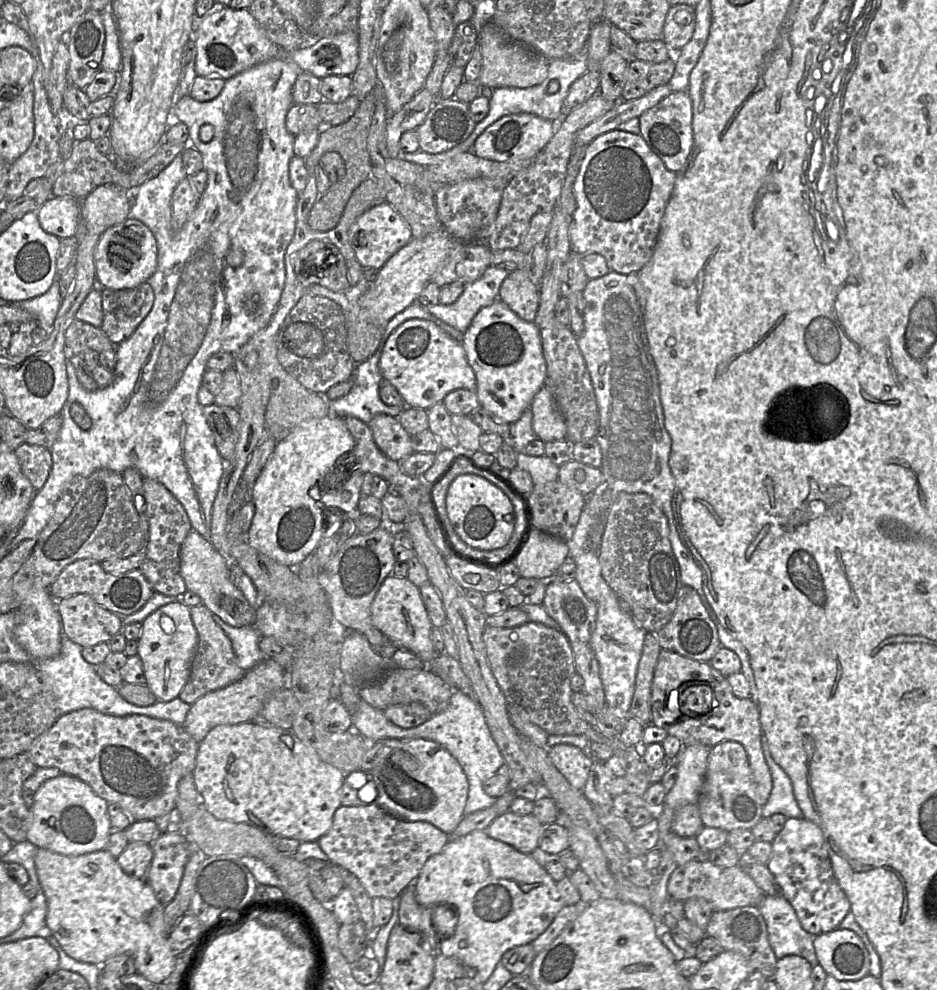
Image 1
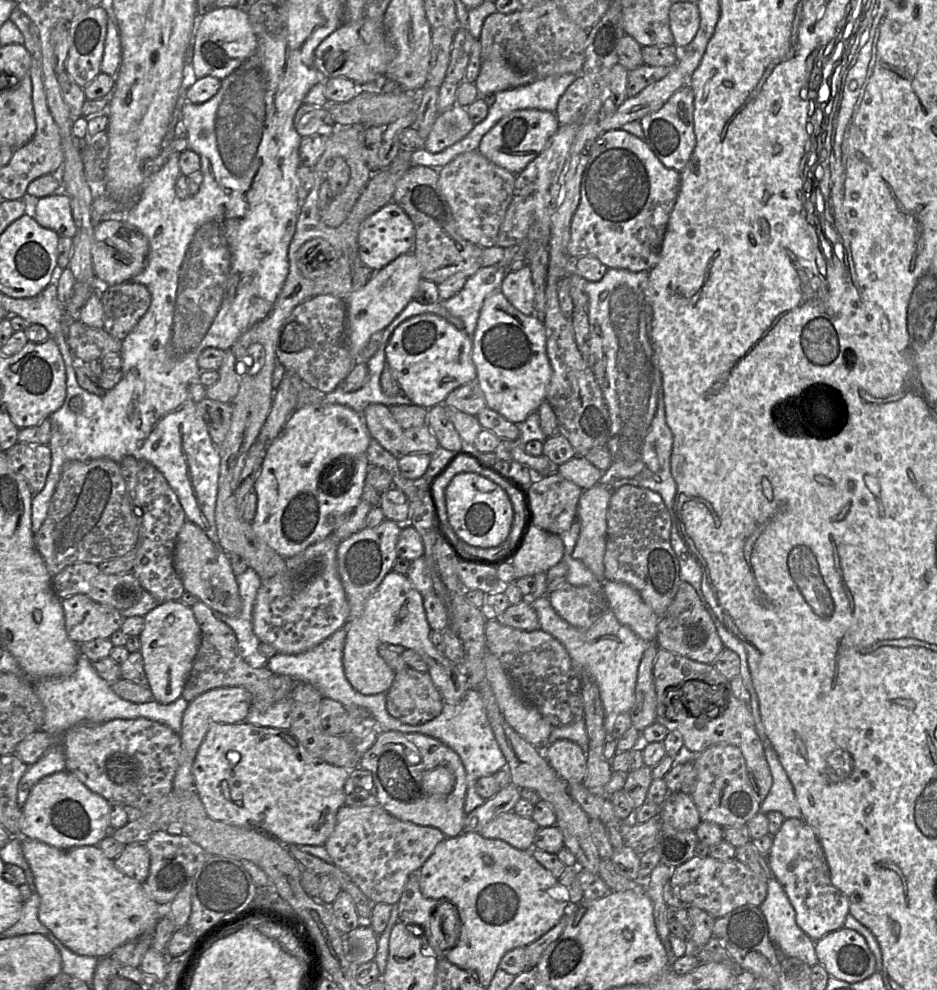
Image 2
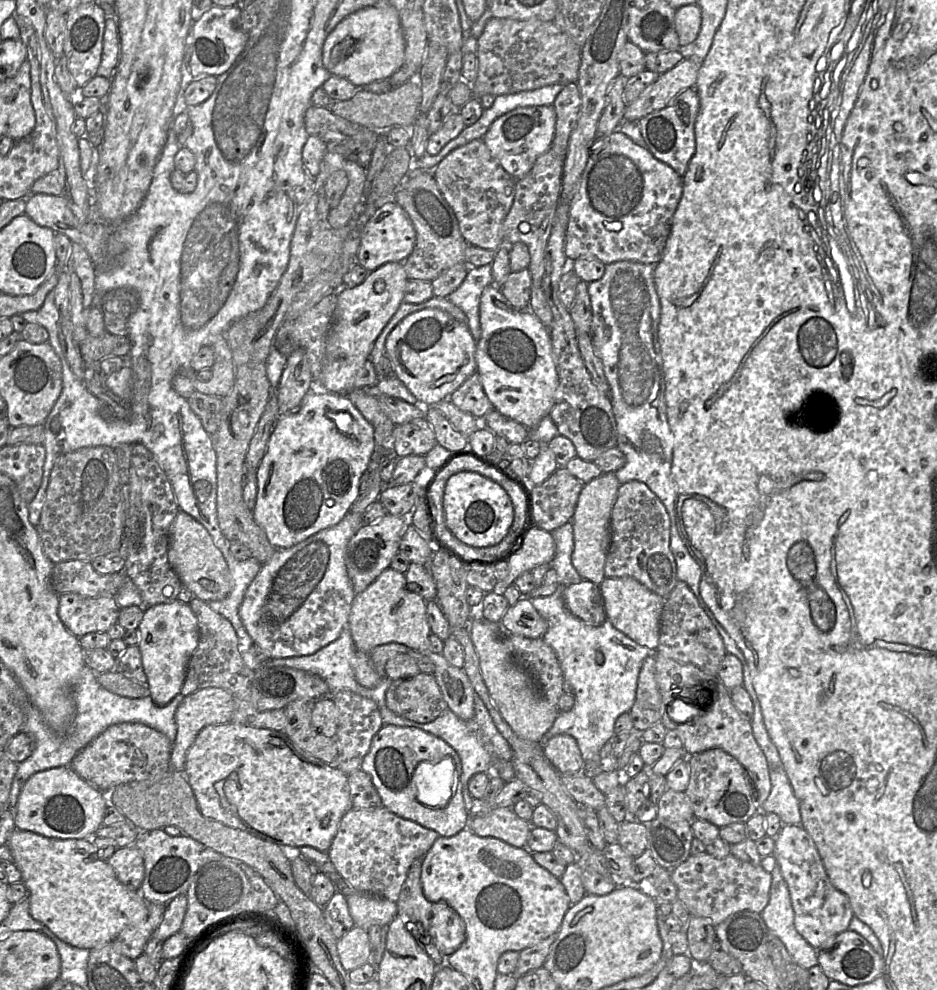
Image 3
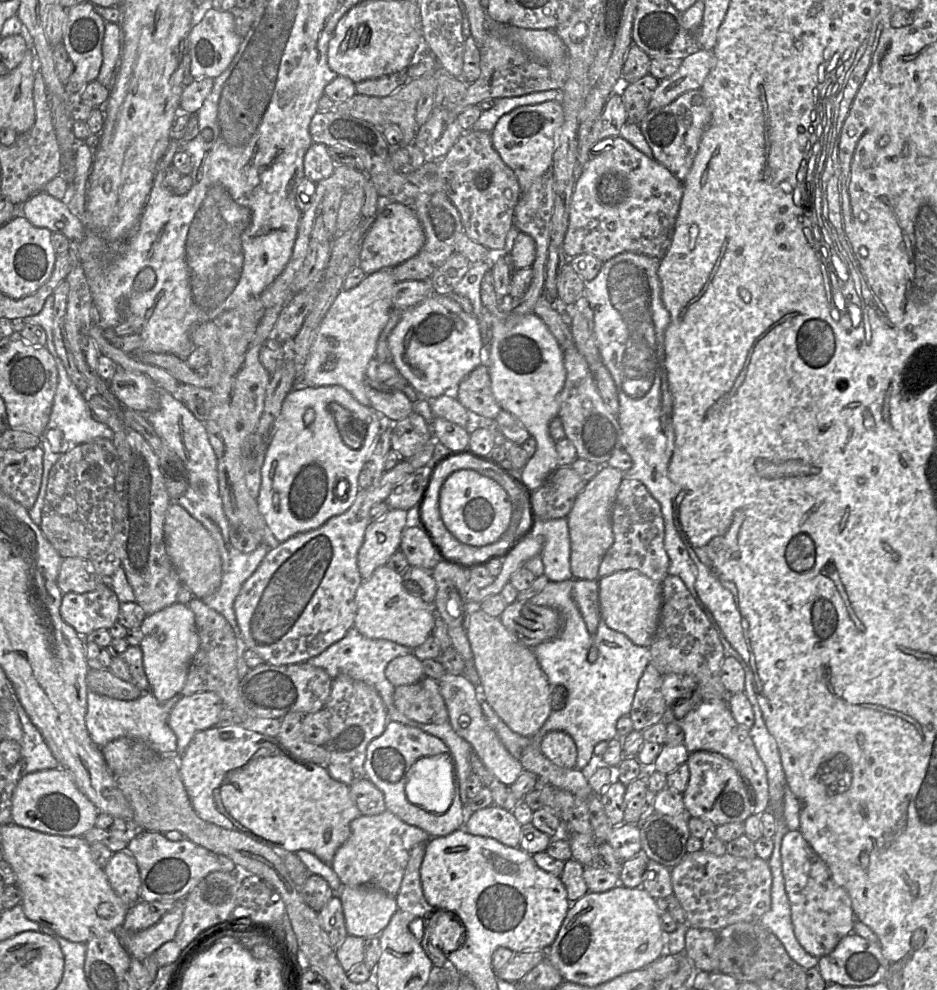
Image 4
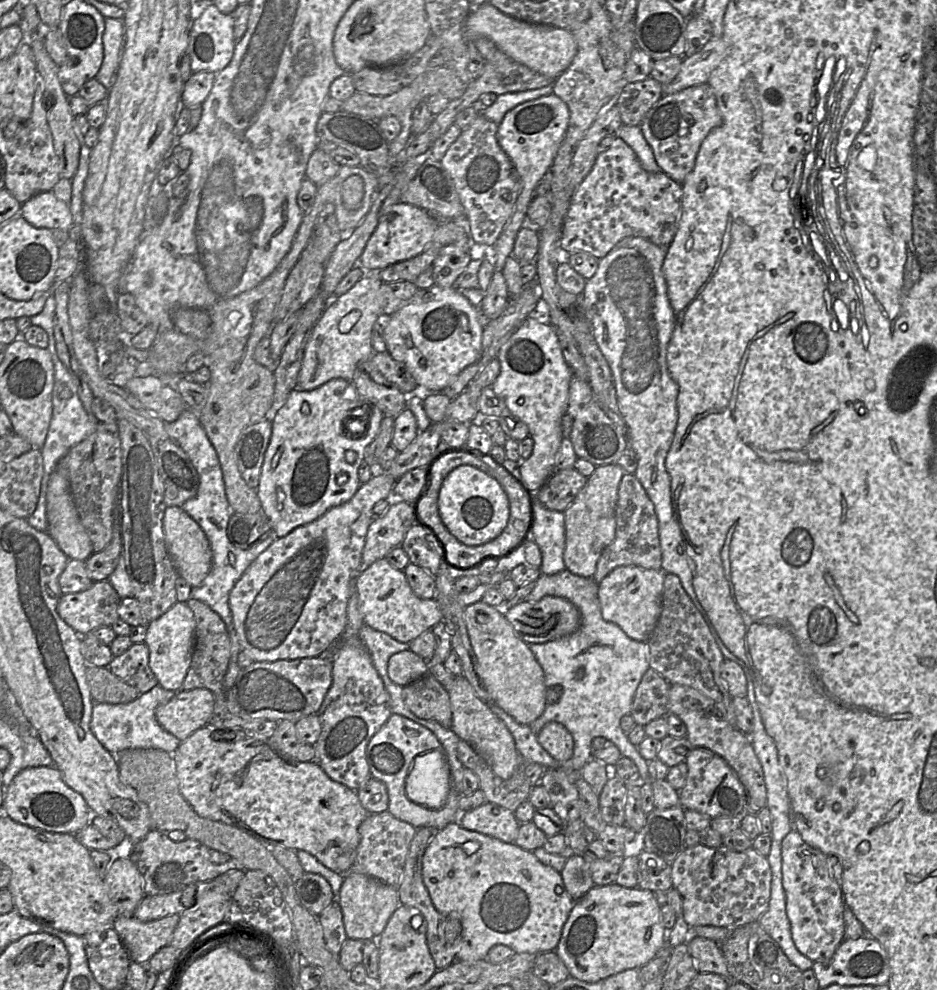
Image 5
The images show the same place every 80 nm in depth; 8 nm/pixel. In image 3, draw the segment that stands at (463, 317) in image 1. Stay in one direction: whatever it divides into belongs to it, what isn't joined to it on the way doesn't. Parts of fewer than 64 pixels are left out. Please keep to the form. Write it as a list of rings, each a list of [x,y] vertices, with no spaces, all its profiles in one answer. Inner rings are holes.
[[[491,264],[470,267],[469,270],[462,284],[446,298],[465,313],[467,326],[474,340],[478,342],[481,338],[481,296],[486,286],[494,284],[494,279]]]

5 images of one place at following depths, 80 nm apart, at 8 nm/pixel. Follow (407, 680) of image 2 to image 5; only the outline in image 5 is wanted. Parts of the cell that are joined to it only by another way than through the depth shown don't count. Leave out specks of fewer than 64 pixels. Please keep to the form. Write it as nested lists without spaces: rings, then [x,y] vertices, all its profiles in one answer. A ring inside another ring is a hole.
[[[429,673],[422,678],[403,687],[402,698],[404,704],[417,717],[437,722],[444,728],[452,726],[452,709],[447,690]]]

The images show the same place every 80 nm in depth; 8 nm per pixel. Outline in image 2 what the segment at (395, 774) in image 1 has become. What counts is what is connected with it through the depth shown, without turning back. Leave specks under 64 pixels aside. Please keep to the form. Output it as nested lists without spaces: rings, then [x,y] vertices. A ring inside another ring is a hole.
[[[381,732],[373,746],[360,759],[359,767],[372,773],[378,805],[401,821],[435,827],[446,837],[463,832],[467,780],[459,755],[441,741],[420,733]],[[438,766],[448,767],[454,775],[454,786],[447,795],[426,792],[422,779],[426,771]]]

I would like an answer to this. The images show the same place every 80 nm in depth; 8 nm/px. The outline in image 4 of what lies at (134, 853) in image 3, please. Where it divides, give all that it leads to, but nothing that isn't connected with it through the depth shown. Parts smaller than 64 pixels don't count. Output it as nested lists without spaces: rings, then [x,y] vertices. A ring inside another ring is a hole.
[[[127,850],[113,853],[104,871],[113,890],[127,905],[140,900],[140,872],[135,858]]]

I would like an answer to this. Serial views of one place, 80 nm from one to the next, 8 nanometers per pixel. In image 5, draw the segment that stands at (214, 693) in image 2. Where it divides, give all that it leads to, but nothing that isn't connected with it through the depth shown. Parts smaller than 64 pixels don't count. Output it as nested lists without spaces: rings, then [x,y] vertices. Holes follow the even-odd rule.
[[[205,688],[180,690],[155,711],[157,722],[179,741],[208,725],[214,710],[214,695]]]

